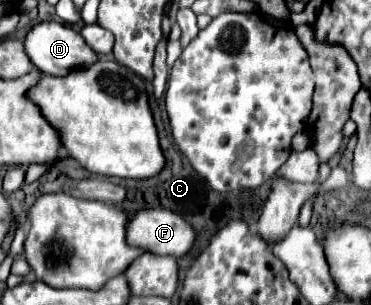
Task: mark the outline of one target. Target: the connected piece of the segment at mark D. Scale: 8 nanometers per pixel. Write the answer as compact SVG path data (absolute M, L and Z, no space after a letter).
M59 22L37 24L25 38L25 50L31 58L31 62L35 64L35 68L39 68L41 72L45 72L49 76L67 76L67 72L71 72L75 68L87 68L99 60L99 54L95 54L95 50L91 50L87 46L87 42L83 40L83 36L79 32L67 28Z

